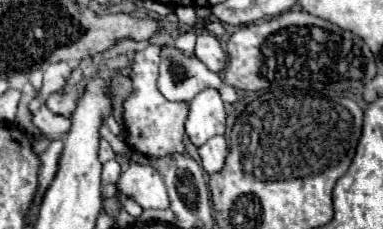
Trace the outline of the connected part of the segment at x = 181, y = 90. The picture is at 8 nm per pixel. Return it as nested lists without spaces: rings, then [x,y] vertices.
[[[165,44],[165,46],[161,46],[159,58],[161,58],[161,62],[159,62],[157,88],[159,88],[159,92],[161,92],[167,100],[189,104],[199,92],[203,92],[203,90],[207,90],[207,88],[215,88],[215,90],[221,94],[223,102],[231,102],[231,104],[233,104],[233,102],[237,100],[235,90],[233,90],[229,84],[225,84],[223,78],[221,78],[217,72],[211,72],[197,56],[187,56],[183,50],[175,48],[173,44]]]

